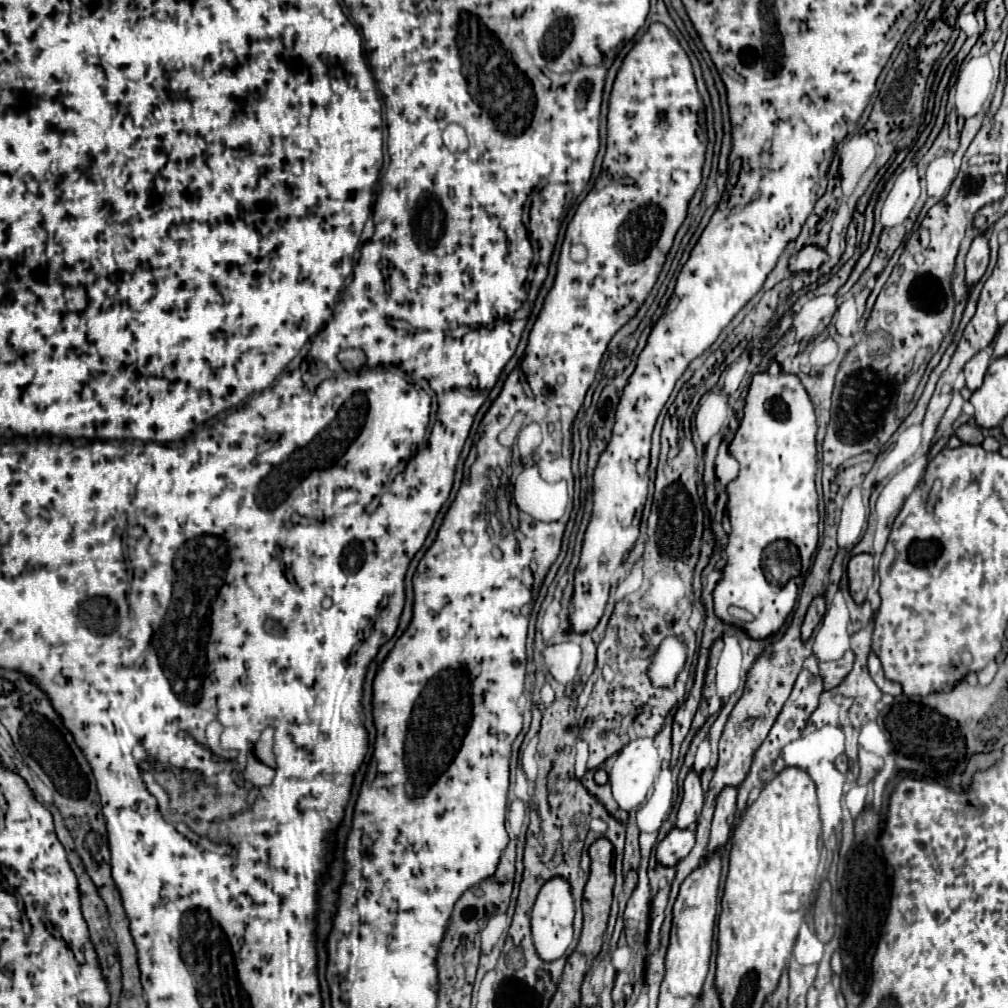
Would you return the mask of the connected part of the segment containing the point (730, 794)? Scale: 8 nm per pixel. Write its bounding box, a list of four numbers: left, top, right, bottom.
[708,787,738,853]

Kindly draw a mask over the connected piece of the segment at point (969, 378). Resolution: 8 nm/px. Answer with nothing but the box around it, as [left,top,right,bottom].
[964,351,990,391]

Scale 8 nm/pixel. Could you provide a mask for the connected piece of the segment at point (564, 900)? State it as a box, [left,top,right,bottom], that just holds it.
[532,877,574,963]

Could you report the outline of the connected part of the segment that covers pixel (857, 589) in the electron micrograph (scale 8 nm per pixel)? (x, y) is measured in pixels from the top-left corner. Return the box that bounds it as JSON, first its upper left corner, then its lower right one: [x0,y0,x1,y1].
[848,555,874,605]

